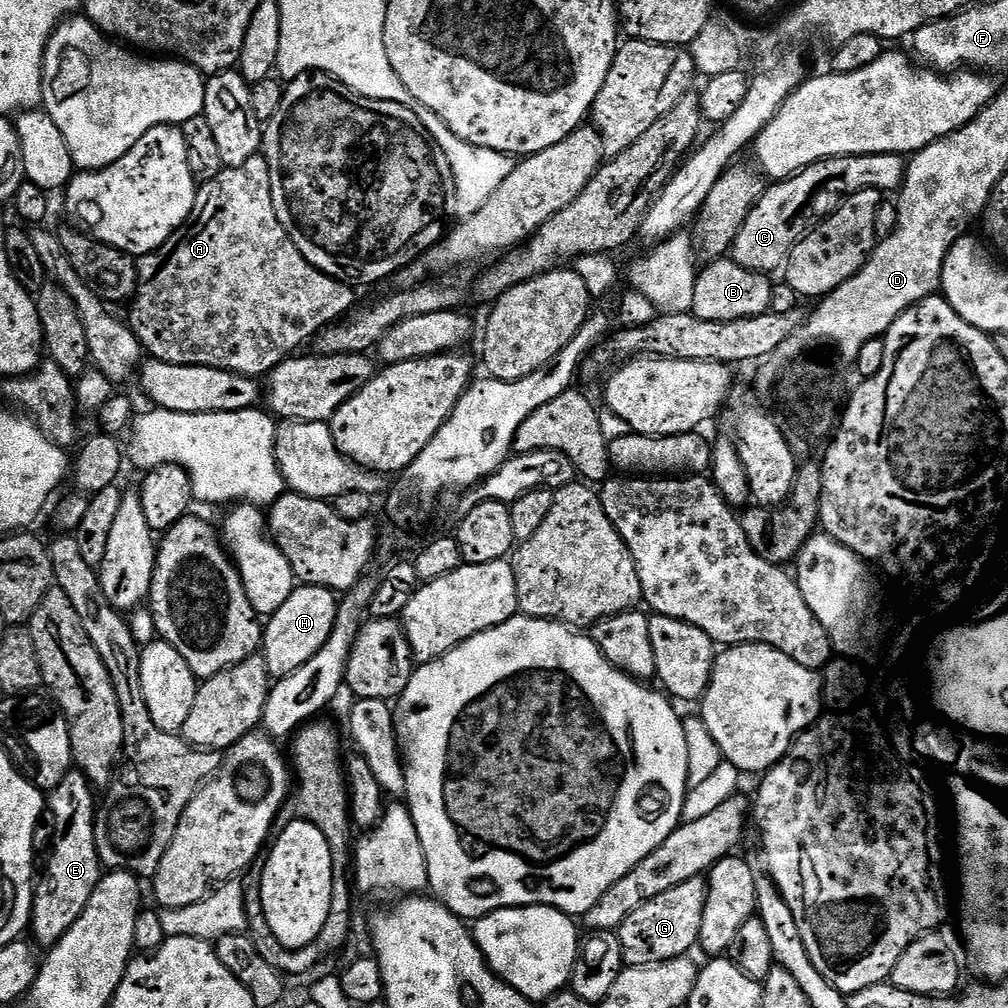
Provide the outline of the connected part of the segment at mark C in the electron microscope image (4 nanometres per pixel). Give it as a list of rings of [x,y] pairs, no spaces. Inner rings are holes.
[[[894,152],[869,156],[829,156],[827,160],[811,164],[787,180],[769,183],[738,230],[730,249],[731,259],[736,260],[738,266],[746,266],[746,270],[779,273],[792,248],[800,243],[802,234],[807,233],[825,211],[827,200],[836,202],[854,195],[858,190],[871,188],[877,188],[882,194],[895,193],[904,183],[905,167],[905,157]]]

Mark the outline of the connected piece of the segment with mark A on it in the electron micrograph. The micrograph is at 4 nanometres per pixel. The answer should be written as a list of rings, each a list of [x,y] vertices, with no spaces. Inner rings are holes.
[[[260,154],[250,158],[250,162],[242,162],[242,166],[225,168],[213,180],[204,180],[199,185],[196,194],[196,208],[188,215],[188,220],[169,238],[167,244],[163,244],[158,250],[139,257],[136,273],[140,283],[136,285],[136,295],[130,304],[130,307],[132,307],[130,327],[133,334],[140,340],[143,351],[151,359],[161,360],[167,364],[225,368],[231,372],[253,378],[267,377],[268,373],[276,367],[278,357],[281,354],[299,353],[303,349],[300,347],[307,340],[309,343],[329,324],[337,323],[341,318],[347,317],[357,307],[356,296],[352,293],[353,285],[343,280],[336,280],[325,272],[319,272],[310,262],[306,262],[306,258],[302,258],[298,246],[294,246],[292,237],[284,229],[282,222],[278,222],[278,214],[274,210],[274,194],[270,186],[270,166],[265,162],[263,155]]]

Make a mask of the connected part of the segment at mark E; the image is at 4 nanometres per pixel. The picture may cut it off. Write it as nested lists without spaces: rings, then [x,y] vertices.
[[[73,770],[58,782],[58,786],[51,789],[46,800],[46,808],[56,819],[56,845],[52,848],[52,857],[48,860],[48,869],[44,872],[44,881],[37,883],[32,898],[32,922],[30,932],[36,935],[38,943],[51,948],[67,934],[70,926],[78,922],[82,910],[86,910],[86,902],[90,902],[90,894],[98,886],[102,875],[100,855],[96,853],[96,817],[98,815],[98,800],[92,797],[93,785],[89,784],[83,772]]]

